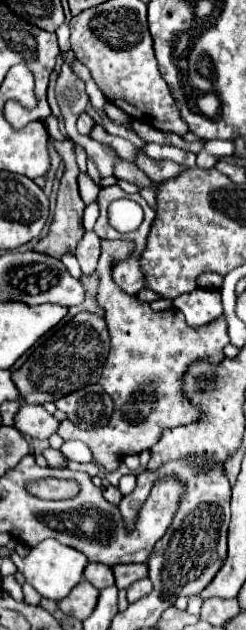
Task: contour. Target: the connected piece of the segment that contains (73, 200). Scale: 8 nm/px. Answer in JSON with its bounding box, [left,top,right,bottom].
[36,137,84,257]

